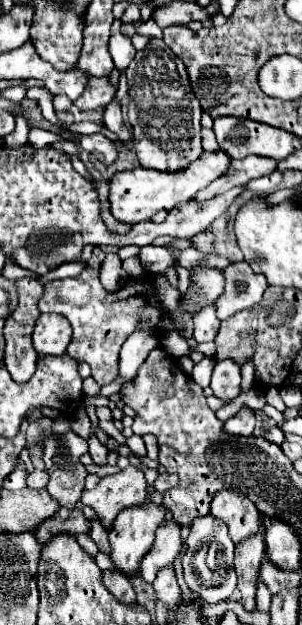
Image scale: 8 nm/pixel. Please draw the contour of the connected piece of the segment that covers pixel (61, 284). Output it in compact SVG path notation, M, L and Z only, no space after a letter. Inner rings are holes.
M94 250L94 264L86 266L78 276L46 282L44 294L38 302L38 310L56 312L68 318L74 334L66 354L76 362L90 364L92 378L100 386L104 386L116 380L120 348L126 342L126 338L134 332L138 322L156 332L162 332L162 318L158 318L158 314L162 312L162 304L156 298L156 286L152 284L152 278L148 280L130 278L120 290L108 292L98 280L96 260L98 260L98 250ZM152 314L156 314L156 318Z

